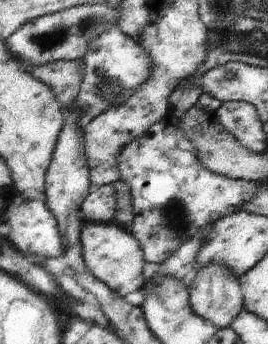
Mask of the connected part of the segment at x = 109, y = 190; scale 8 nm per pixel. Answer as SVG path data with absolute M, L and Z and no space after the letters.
M111 184L92 189L81 203L85 222L108 223L117 216L116 192Z

